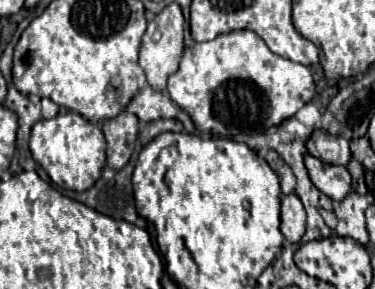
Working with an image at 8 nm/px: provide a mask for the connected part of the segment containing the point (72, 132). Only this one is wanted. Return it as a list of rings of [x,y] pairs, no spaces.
[[[72,111],[58,113],[54,119],[38,121],[32,127],[30,151],[34,161],[48,173],[52,183],[70,191],[90,189],[106,165],[106,141],[100,127]]]

